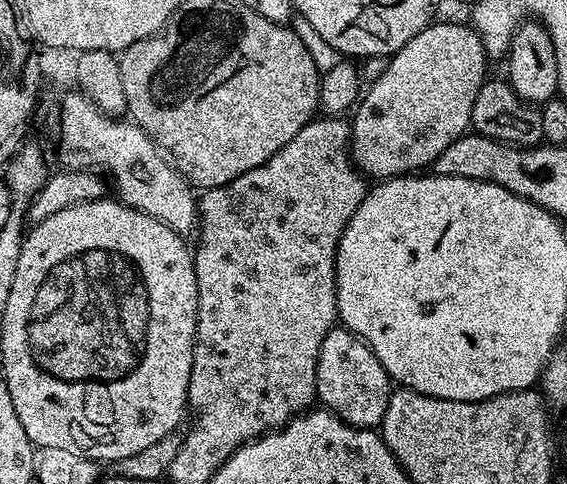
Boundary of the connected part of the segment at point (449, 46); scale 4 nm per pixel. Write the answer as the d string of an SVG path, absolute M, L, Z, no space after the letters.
M432 21L430 26L425 27L421 32L417 32L417 36L413 36L413 40L409 40L409 44L405 44L397 53L390 55L389 68L382 73L379 80L366 87L365 93L354 107L353 115L355 114L355 118L350 119L351 161L355 163L356 170L366 175L368 179L386 180L426 171L437 160L437 156L441 156L441 152L445 152L445 148L449 148L449 144L453 144L453 140L457 140L468 133L473 116L473 100L477 100L477 92L481 92L484 81L488 77L487 61L489 61L489 55L483 46L483 37L476 32L474 26L470 24L462 26L459 22L439 21Z

